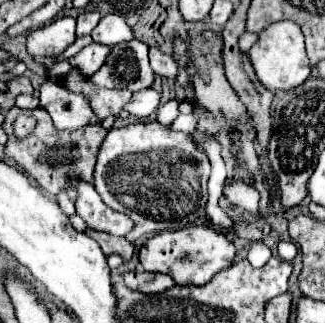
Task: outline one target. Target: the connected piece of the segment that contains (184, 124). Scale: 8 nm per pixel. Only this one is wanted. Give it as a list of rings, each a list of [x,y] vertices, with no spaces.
[[[181,114],[173,122],[173,128],[181,130],[181,132],[187,132],[187,134],[193,134],[197,130],[197,122],[199,122],[199,118],[195,114]]]

